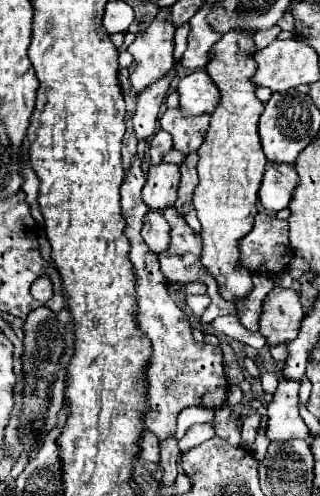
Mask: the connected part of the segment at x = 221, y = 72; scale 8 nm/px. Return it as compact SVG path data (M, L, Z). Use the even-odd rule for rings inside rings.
M228 32L212 48L212 62L206 66L206 72L216 82L222 98L218 108L212 112L208 134L198 150L200 184L194 192L194 208L202 224L202 264L216 278L224 300L244 298L252 290L250 272L246 268L236 268L240 256L238 240L252 230L252 222L258 212L256 202L260 180L266 168L266 156L258 138L258 118L264 104L256 98L256 86L250 80L256 72L252 52L254 42L250 32Z

